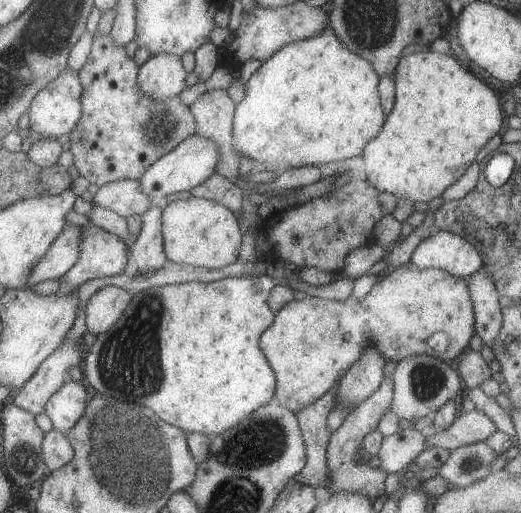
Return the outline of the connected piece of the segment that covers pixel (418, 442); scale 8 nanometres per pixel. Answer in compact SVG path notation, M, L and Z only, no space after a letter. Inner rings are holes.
M401 429L385 437L378 454L383 470L391 472L406 472L408 464L428 447L426 433L419 429Z

